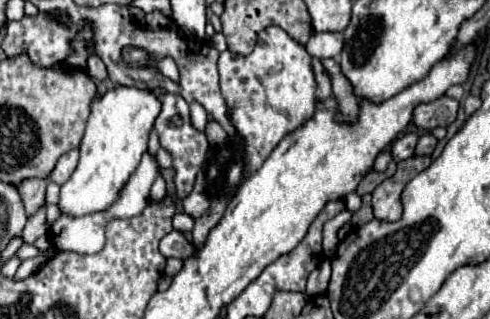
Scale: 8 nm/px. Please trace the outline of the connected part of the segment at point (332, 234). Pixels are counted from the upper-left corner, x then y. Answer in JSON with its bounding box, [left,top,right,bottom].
[323,211,351,257]

